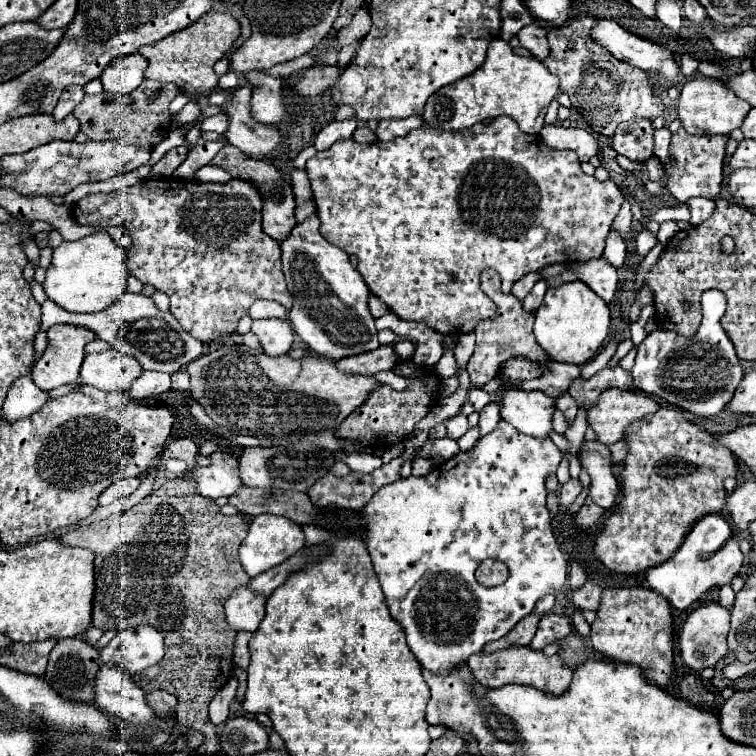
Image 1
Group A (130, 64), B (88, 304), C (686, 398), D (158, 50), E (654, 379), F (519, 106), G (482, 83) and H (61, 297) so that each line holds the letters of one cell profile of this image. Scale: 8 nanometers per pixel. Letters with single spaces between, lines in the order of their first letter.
A
B H
C E
D
F G

